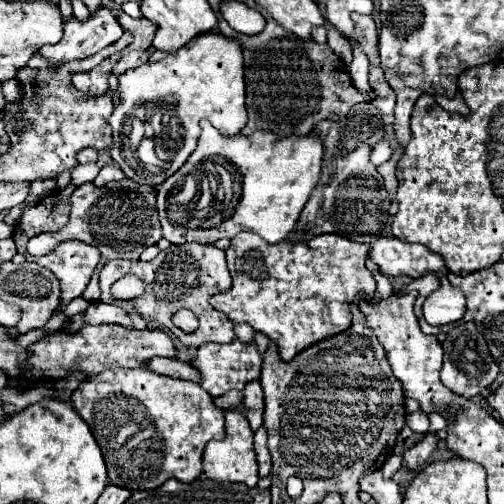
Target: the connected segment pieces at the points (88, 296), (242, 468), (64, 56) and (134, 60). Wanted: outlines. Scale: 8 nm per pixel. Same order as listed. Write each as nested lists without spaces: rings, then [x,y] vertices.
[[[97,266],[97,270],[95,270],[95,274],[93,274],[89,286],[87,286],[87,290],[81,294],[87,302],[97,302],[99,296],[101,296],[101,292],[99,292],[99,274],[97,274],[99,270],[101,270],[101,266]]]
[[[225,410],[225,430],[227,436],[223,440],[213,440],[205,446],[203,452],[203,472],[211,480],[231,480],[231,482],[243,482],[249,488],[253,488],[259,482],[257,474],[257,458],[253,450],[253,430],[249,428],[247,418],[239,410]]]
[[[99,8],[87,22],[71,18],[63,28],[63,38],[57,44],[39,48],[39,54],[49,62],[47,68],[59,68],[71,60],[83,60],[105,46],[113,44],[123,34],[119,22],[107,8]]]
[[[139,50],[127,52],[127,54],[113,66],[113,74],[115,74],[115,76],[121,76],[125,70],[143,66],[147,60],[149,60],[149,52],[139,52]]]

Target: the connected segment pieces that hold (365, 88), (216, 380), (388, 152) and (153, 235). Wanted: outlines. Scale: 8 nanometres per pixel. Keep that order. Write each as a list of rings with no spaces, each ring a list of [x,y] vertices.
[[[347,38],[347,40],[351,42],[351,48],[353,48],[353,62],[349,66],[349,76],[353,80],[353,86],[365,94],[371,90],[371,86],[369,86],[369,60],[363,54],[363,50],[359,48],[355,38]]]
[[[239,340],[229,344],[203,344],[197,350],[197,358],[193,360],[195,368],[199,368],[201,374],[201,388],[207,390],[213,398],[225,394],[227,390],[243,390],[247,382],[257,380],[261,374],[263,358],[257,352],[255,344],[241,344]]]
[[[381,140],[381,142],[377,142],[377,146],[375,146],[373,152],[371,152],[371,162],[373,162],[375,166],[379,166],[379,164],[387,162],[391,156],[393,156],[391,144],[385,142],[385,140]]]
[[[123,178],[119,182],[105,184],[97,188],[95,184],[83,184],[75,188],[71,194],[71,214],[69,224],[59,232],[39,234],[33,236],[27,244],[27,252],[33,256],[45,256],[51,250],[55,250],[61,242],[67,240],[81,240],[85,244],[95,246],[101,252],[101,266],[107,260],[113,258],[127,258],[127,260],[139,260],[139,254],[161,240],[161,224],[157,216],[157,190],[153,186],[137,184],[129,178]]]

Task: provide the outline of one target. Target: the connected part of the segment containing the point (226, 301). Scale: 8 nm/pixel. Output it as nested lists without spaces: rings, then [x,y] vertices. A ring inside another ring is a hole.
[[[239,234],[231,240],[231,246],[225,252],[229,272],[233,276],[233,288],[231,292],[223,292],[221,296],[211,298],[211,306],[223,312],[233,324],[247,322],[255,332],[261,332],[269,340],[273,340],[285,362],[291,362],[311,344],[317,344],[347,330],[351,326],[349,304],[359,300],[371,300],[375,294],[377,282],[373,274],[365,268],[367,244],[355,244],[351,240],[345,240],[343,236],[323,234],[315,236],[305,244],[291,244],[287,240],[283,244],[269,244],[261,236]]]

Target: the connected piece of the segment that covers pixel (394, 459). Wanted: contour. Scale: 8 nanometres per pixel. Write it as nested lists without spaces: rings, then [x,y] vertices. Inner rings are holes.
[[[392,454],[380,468],[380,472],[385,478],[392,478],[393,475],[402,467],[403,458]]]

